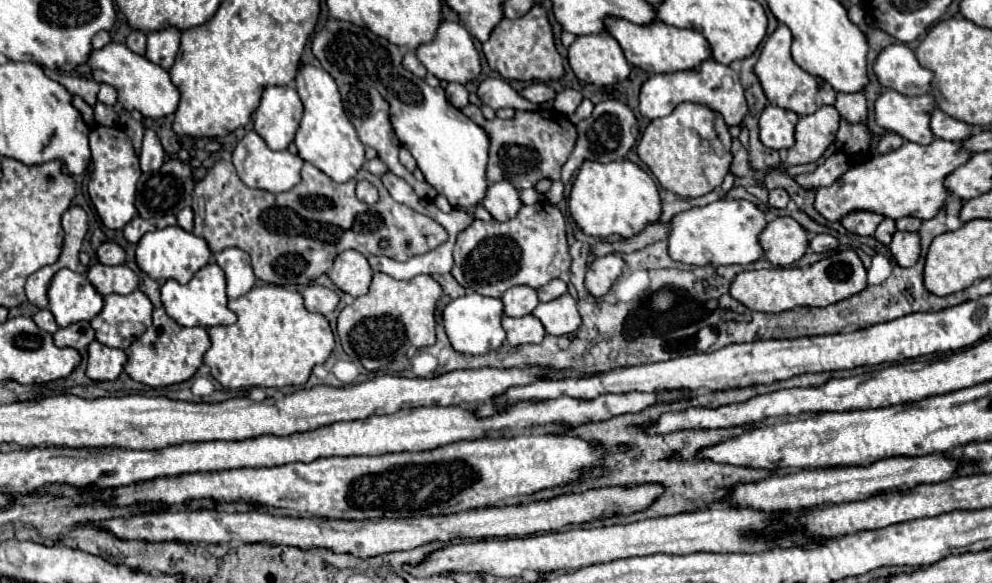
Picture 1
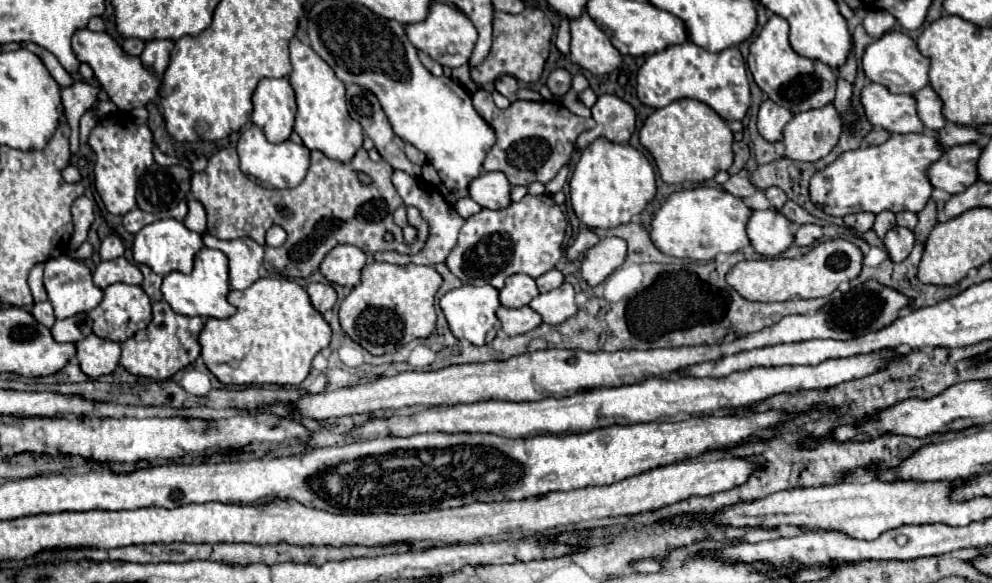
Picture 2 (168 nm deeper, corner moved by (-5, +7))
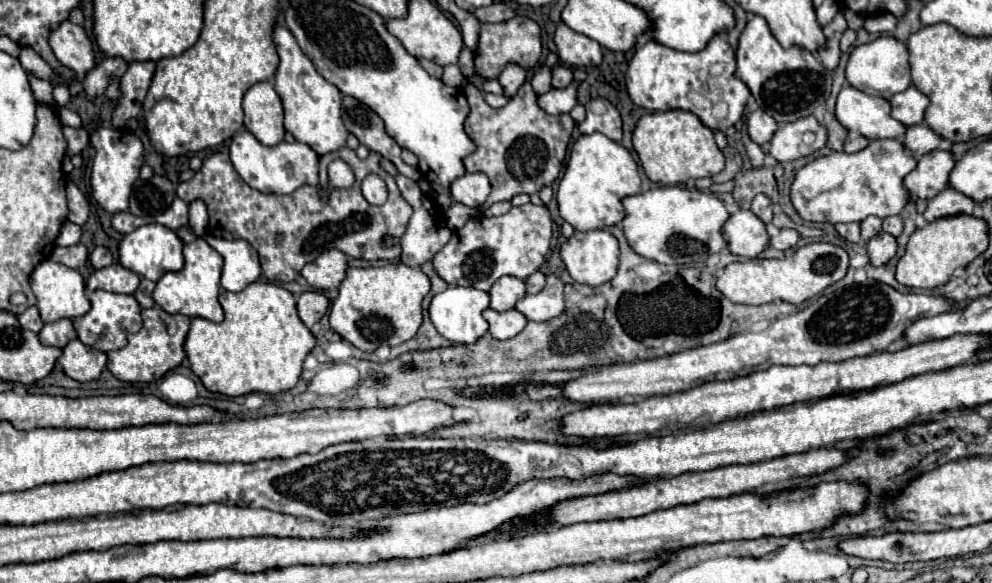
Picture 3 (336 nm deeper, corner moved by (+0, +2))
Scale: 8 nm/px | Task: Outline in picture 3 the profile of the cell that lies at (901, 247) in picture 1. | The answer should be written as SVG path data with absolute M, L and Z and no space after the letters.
M877 233L867 241L867 253L869 253L869 263L873 267L885 265L897 251L897 241L889 233Z

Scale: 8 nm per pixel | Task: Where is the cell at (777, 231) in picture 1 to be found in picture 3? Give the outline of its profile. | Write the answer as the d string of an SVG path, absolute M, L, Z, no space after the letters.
M737 211L733 213L721 227L721 233L727 241L727 251L733 255L741 255L747 259L757 257L769 241L769 235L765 231L763 221L755 217L751 211Z

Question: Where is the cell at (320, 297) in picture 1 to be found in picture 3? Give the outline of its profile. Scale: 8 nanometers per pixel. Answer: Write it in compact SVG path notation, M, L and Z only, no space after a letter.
M317 291L301 293L299 299L297 299L299 317L301 317L301 321L307 327L311 327L313 323L317 323L327 313L327 307L329 307L329 299L323 293L317 293Z

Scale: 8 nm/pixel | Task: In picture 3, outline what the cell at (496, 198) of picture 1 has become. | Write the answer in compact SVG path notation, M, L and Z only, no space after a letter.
M465 173L457 177L449 189L457 203L477 209L487 199L487 193L491 193L491 183L487 181L485 173Z

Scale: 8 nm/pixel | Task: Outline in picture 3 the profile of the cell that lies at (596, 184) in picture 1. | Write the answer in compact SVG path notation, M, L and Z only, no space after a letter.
M603 133L581 135L571 147L563 179L559 181L559 213L577 231L607 229L623 219L621 199L639 191L641 177L637 171L637 163L621 143L611 141Z

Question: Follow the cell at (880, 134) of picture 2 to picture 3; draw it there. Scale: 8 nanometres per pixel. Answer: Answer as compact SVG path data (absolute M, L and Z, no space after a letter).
M849 133L849 137L847 137L845 143L843 143L843 151L845 151L845 153L857 153L857 151L865 149L867 145L869 145L869 141L867 141L863 135L859 135L859 133Z

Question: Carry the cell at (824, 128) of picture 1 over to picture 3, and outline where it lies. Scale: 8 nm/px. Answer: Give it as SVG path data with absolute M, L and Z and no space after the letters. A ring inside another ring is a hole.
M811 115L799 121L781 125L769 141L769 155L773 155L781 163L793 161L803 155L809 155L815 149L821 149L825 141L827 141L825 127L819 125L819 121ZM805 135L813 135L813 141L805 143Z

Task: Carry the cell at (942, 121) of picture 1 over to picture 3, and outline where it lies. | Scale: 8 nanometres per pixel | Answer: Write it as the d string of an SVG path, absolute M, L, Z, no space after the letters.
M913 85L901 93L895 93L891 99L891 117L901 121L903 125L917 125L923 121L923 113L927 109L927 97L919 93Z

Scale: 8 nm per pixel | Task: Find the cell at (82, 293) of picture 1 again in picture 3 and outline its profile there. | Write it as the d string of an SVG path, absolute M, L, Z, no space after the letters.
M45 259L41 261L33 273L31 273L31 289L37 297L37 309L41 313L41 319L43 323L53 323L53 321L59 321L63 317L79 317L79 315L85 315L91 307L87 295L85 295L85 281L81 277L81 273L77 269L71 269L67 265L61 265L61 263L55 263L51 259Z

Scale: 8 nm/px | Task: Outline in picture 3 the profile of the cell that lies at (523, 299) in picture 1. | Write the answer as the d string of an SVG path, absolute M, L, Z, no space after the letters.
M501 277L499 281L493 283L489 289L491 303L489 307L495 311L507 311L513 309L515 303L525 295L525 281L517 277Z

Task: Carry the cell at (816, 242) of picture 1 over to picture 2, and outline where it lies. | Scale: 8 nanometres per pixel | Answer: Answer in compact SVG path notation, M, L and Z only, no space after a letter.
M804 224L796 230L794 238L796 238L796 244L798 246L812 246L816 240L820 240L824 236L822 228L820 226L814 226L814 224Z

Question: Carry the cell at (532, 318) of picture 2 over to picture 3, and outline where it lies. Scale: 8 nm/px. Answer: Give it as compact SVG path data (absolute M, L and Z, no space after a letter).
M485 309L483 317L489 323L489 333L495 339L511 339L511 337L519 335L527 325L527 319L517 309L509 309L503 313L493 311L493 309Z

